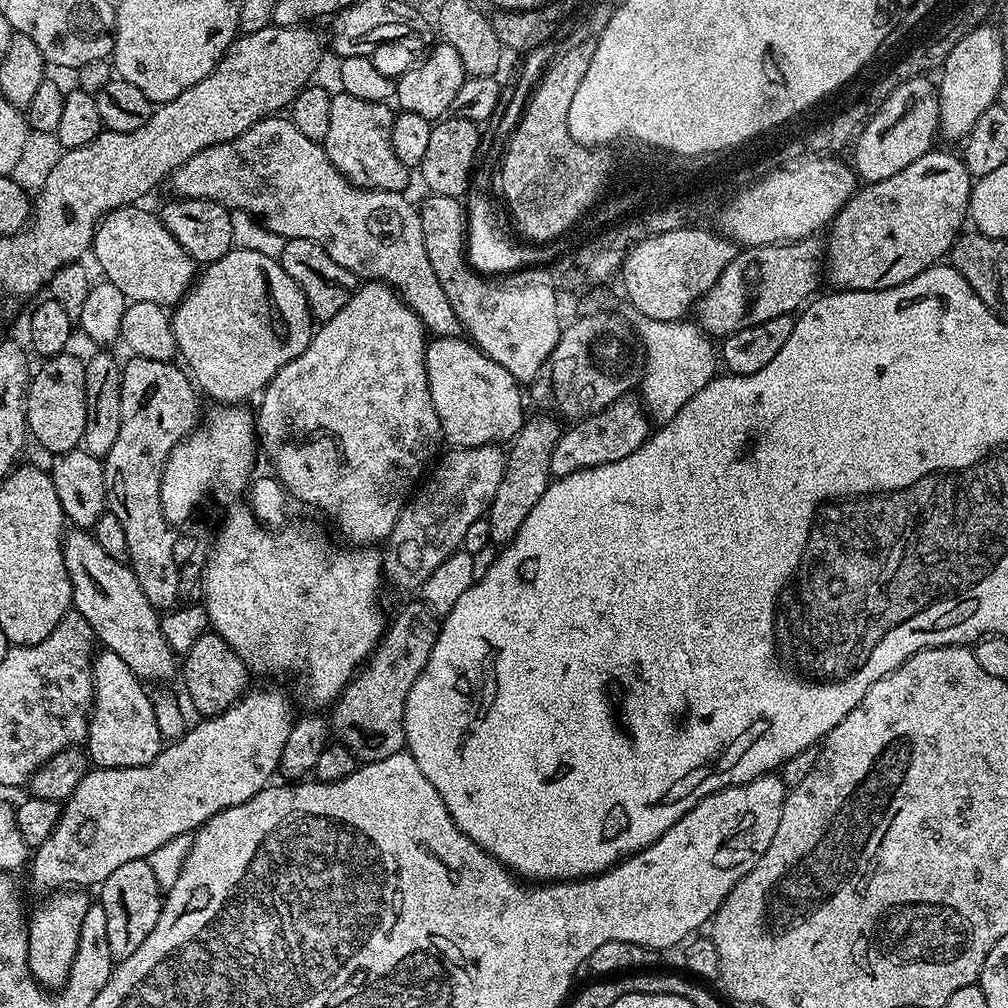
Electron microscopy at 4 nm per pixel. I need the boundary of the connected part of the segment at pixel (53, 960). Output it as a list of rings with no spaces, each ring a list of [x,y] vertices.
[[[62,888],[49,892],[36,909],[31,909],[28,926],[28,969],[40,987],[59,990],[70,978],[70,966],[78,954],[82,926],[88,921],[90,897],[79,888]]]

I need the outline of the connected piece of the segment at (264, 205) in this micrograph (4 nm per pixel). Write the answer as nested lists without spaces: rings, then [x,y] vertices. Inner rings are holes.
[[[280,114],[265,116],[259,120],[254,127],[246,130],[242,134],[238,134],[238,138],[234,138],[230,142],[222,142],[210,146],[206,150],[202,150],[198,154],[194,154],[194,158],[187,160],[182,166],[178,166],[172,171],[170,177],[170,185],[177,197],[185,200],[213,200],[219,204],[223,204],[229,210],[237,212],[249,212],[251,216],[260,221],[265,228],[269,228],[274,234],[284,237],[285,240],[293,240],[294,238],[310,238],[314,242],[318,242],[326,250],[326,254],[330,254],[330,258],[334,258],[334,262],[338,262],[338,266],[346,266],[346,270],[350,270],[356,277],[364,282],[379,282],[389,284],[397,291],[397,295],[407,302],[407,305],[414,309],[420,320],[423,322],[425,329],[435,337],[437,336],[457,336],[461,333],[460,319],[454,312],[454,308],[450,305],[450,300],[446,296],[445,290],[439,285],[438,276],[434,274],[430,258],[426,255],[425,235],[422,233],[422,222],[420,211],[417,205],[412,204],[406,197],[405,193],[396,191],[379,192],[376,188],[358,188],[339,172],[330,162],[330,158],[324,153],[323,143],[306,138],[306,134],[298,131],[291,122],[291,119],[285,118]]]

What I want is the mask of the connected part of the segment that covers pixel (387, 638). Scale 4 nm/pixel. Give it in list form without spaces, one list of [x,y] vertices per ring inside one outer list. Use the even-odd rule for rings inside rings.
[[[423,602],[406,605],[393,620],[391,617],[372,655],[336,697],[330,713],[331,735],[352,749],[363,763],[405,751],[406,698],[410,698],[410,686],[418,682],[418,674],[422,674],[430,650],[434,650],[440,625],[441,621]]]

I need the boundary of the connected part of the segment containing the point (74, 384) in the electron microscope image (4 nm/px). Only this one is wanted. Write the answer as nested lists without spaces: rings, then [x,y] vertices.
[[[65,350],[58,356],[47,357],[44,369],[31,377],[26,397],[26,428],[51,454],[69,452],[81,447],[86,430],[85,361]]]

